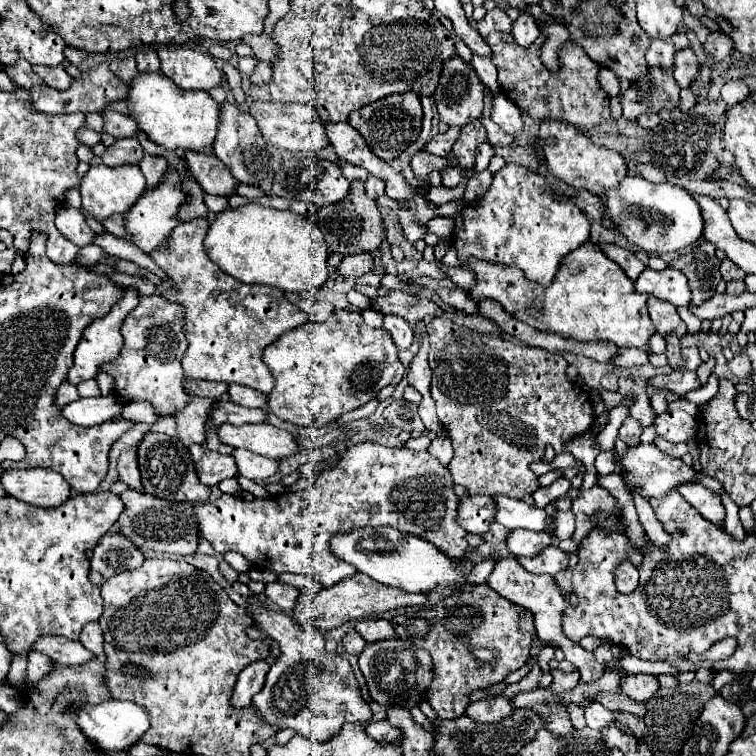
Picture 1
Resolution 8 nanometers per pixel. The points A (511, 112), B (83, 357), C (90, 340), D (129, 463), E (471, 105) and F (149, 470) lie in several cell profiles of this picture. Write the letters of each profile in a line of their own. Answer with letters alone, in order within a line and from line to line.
A
B C
D
E
F

